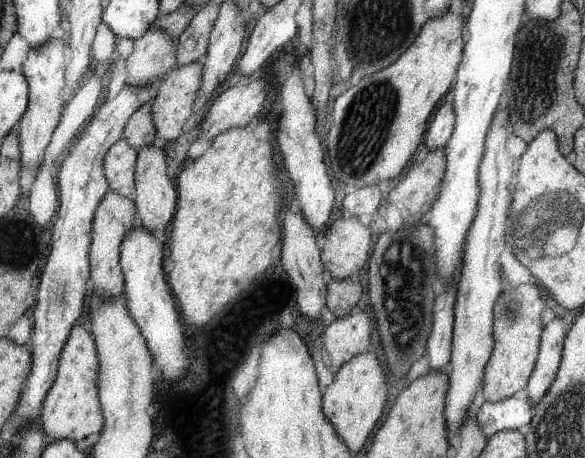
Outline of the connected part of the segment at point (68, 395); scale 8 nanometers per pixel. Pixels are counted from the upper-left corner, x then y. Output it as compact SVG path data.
M81 323L73 326L63 349L59 355L57 377L43 399L41 425L51 441L71 439L79 441L93 433L98 433L103 427L101 403L97 399L97 353L91 335L81 327Z

